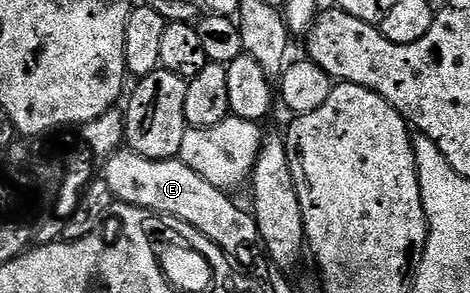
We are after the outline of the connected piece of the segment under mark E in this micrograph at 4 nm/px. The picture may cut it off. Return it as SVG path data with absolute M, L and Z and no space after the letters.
M121 148L103 166L102 176L117 203L153 214L169 214L171 218L190 224L190 228L202 232L206 240L221 248L261 245L255 217L245 207L244 211L242 207L235 206L225 191L202 180L202 176L184 162L175 158L150 160L138 156L133 150Z

